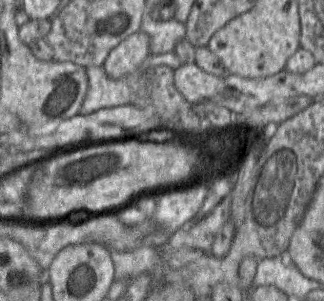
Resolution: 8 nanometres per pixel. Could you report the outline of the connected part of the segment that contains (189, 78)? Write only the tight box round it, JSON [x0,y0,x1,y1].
[174,63,224,104]

